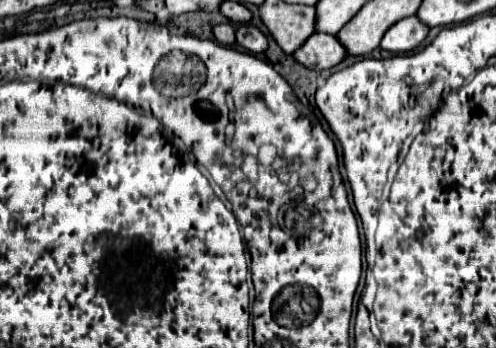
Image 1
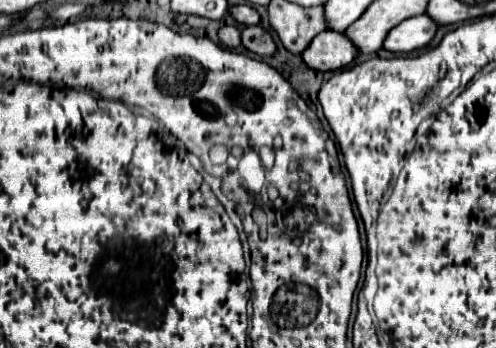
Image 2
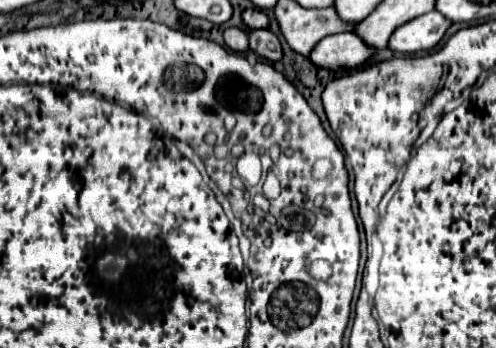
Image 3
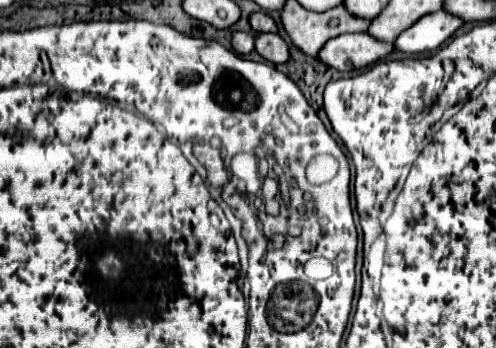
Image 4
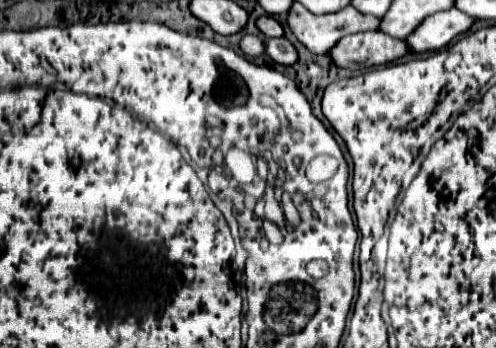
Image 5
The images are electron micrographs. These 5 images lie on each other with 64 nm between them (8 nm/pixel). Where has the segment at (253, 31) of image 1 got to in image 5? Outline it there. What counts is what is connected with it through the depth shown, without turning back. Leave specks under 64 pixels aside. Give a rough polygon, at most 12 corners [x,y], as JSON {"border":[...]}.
{"border":[[268,38],[264,54],[278,64],[298,60],[286,38]]}

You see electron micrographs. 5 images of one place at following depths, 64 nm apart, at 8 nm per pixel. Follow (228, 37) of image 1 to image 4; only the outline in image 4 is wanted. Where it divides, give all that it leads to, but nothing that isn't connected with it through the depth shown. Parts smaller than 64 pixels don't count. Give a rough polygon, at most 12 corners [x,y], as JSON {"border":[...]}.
{"border":[[232,32],[232,48],[240,54],[254,50],[254,36]]}

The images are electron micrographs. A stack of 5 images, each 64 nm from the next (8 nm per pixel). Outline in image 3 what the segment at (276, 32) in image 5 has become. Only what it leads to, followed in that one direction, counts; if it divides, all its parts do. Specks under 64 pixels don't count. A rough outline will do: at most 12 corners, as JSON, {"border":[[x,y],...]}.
{"border":[[246,8],[242,22],[248,28],[266,28],[268,16],[258,8]]}

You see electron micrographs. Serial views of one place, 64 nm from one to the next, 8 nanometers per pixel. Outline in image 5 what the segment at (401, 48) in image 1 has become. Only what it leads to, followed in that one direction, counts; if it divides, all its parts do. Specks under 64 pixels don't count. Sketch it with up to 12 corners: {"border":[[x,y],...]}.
{"border":[[452,8],[428,16],[412,36],[410,52],[440,50],[472,26]]}

